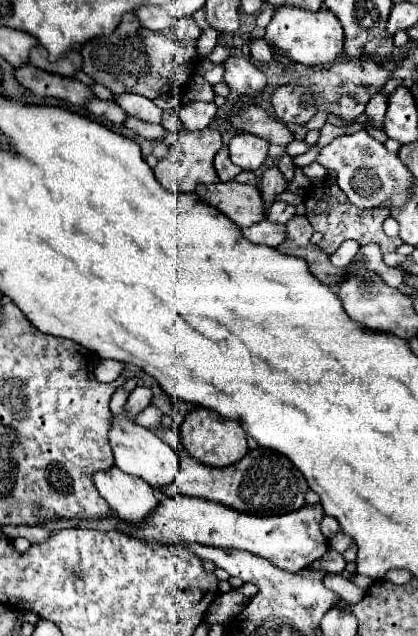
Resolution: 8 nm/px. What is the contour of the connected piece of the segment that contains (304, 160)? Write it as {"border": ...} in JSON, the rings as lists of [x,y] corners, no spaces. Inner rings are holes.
{"border":[[[311,147],[307,153],[293,157],[295,167],[305,167],[305,165],[311,165],[311,163],[315,161],[315,155],[317,155],[317,153],[319,153],[319,147]]]}

